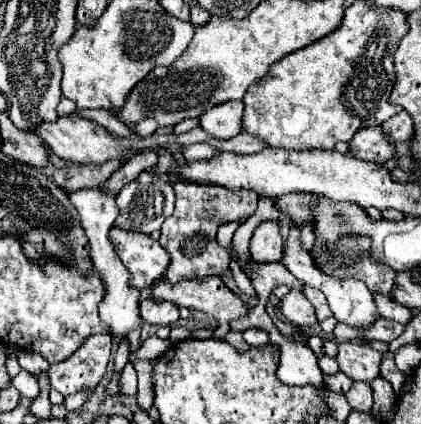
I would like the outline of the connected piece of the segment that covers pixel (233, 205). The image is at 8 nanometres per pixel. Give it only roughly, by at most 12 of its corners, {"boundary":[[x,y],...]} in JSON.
{"boundary":[[178,180],[162,224],[176,284],[228,270],[216,242],[224,222],[246,220],[258,194]]}

